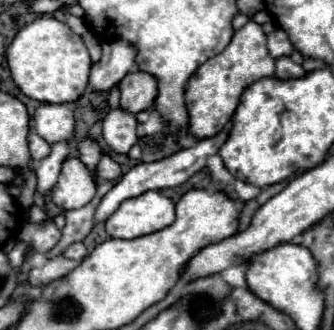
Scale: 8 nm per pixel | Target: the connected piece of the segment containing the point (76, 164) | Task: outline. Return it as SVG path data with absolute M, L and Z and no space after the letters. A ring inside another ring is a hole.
M66 159L58 177L56 187L52 189L52 201L62 207L62 209L78 209L86 203L90 203L90 199L94 197L96 189L94 189L94 179L90 175L90 171L86 169L86 165L80 159Z

